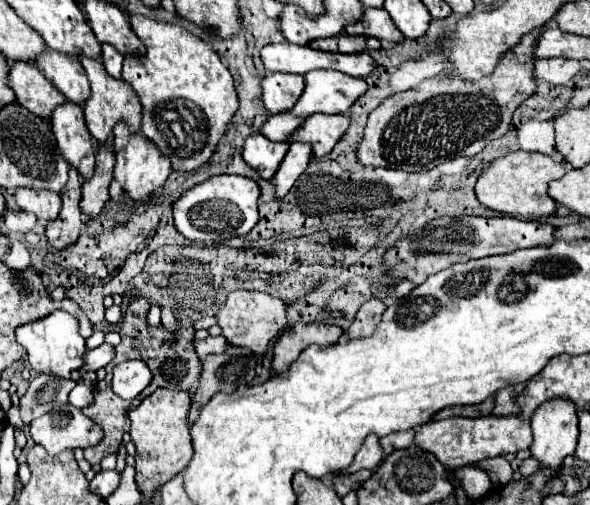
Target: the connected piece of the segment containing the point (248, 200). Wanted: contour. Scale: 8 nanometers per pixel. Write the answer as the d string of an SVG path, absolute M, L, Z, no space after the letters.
M217 176L209 178L203 184L197 184L197 188L187 190L181 200L173 206L175 216L175 228L189 240L229 240L235 236L245 236L257 222L257 200L261 196L261 190L255 180L245 176Z

